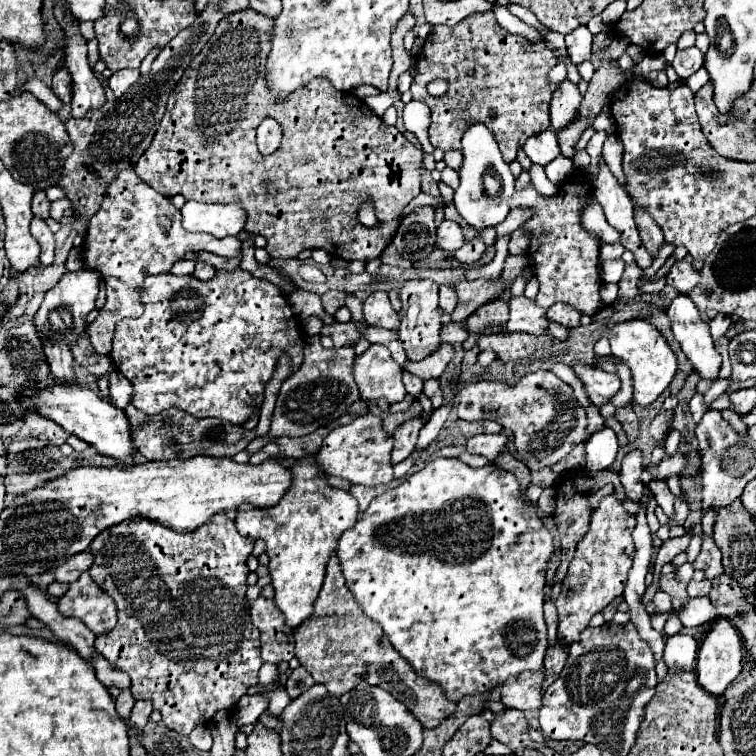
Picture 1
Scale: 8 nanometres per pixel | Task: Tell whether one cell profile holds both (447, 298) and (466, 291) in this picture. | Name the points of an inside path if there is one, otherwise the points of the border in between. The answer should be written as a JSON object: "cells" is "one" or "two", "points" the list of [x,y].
{"cells":"two","points":[[451,314],[453,312],[453,309],[455,309],[455,307],[457,306],[457,294],[455,293],[454,287],[452,285]]}

